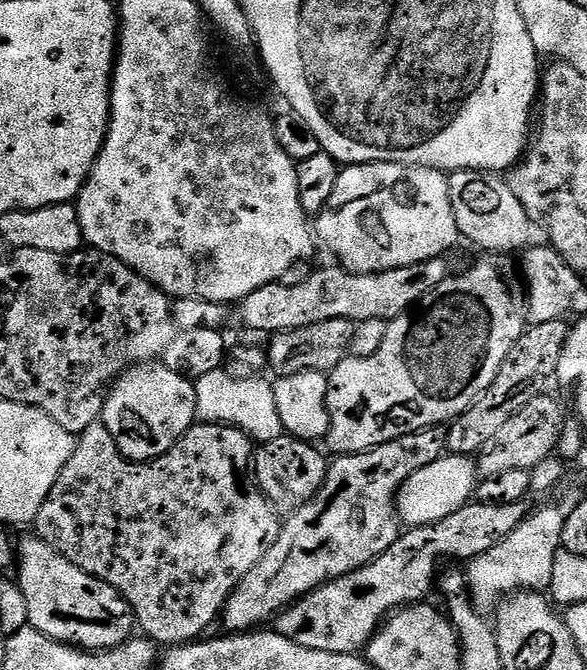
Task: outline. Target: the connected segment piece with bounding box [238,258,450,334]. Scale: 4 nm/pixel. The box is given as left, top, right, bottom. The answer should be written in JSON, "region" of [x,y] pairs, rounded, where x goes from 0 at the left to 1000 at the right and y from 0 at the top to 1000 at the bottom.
{"region":[[[744,385],[666,400],[656,406],[588,406],[578,397],[532,403],[518,421],[487,427],[475,421],[448,424],[407,449],[409,478],[436,496],[492,496],[514,487],[535,487],[557,478],[622,478],[644,475],[664,479],[690,470],[700,457],[714,455],[716,446],[739,427],[767,410],[761,387]]]}

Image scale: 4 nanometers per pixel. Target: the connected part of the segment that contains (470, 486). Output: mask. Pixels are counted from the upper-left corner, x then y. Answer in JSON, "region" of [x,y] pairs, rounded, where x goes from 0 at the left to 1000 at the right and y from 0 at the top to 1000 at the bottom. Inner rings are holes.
{"region":[[[758,678],[746,682],[733,696],[719,696],[675,733],[675,764],[681,769],[683,784],[695,788],[717,788],[753,773],[767,773],[787,755],[806,745],[814,721],[814,700],[809,685],[801,681],[772,681]]]}

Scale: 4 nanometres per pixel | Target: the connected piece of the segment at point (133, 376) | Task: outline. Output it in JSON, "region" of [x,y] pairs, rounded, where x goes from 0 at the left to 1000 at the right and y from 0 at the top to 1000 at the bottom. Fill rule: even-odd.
{"region":[[[271,540],[227,543],[216,555],[208,555],[198,563],[177,593],[174,631],[181,642],[187,642],[198,670],[213,687],[244,690],[269,685],[276,678],[288,675],[336,627],[332,572],[310,558],[296,558],[296,552]]]}

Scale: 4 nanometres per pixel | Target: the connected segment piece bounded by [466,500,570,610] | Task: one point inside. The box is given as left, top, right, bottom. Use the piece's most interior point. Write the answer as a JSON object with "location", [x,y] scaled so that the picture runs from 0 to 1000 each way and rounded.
{"location":[893,837]}

